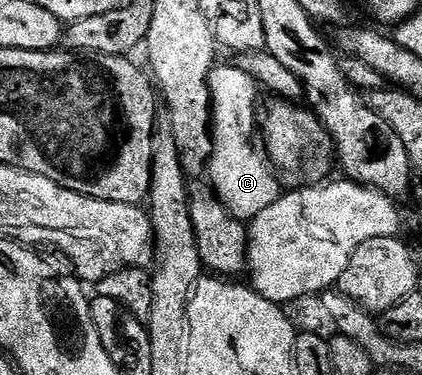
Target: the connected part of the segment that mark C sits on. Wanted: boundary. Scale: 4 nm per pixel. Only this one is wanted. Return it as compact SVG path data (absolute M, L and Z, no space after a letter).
M236 64L221 65L216 65L211 75L213 155L209 157L207 167L208 185L235 217L251 220L259 216L263 208L271 208L271 204L281 198L283 187L258 139L257 142L253 139L253 133L259 130L259 83Z

